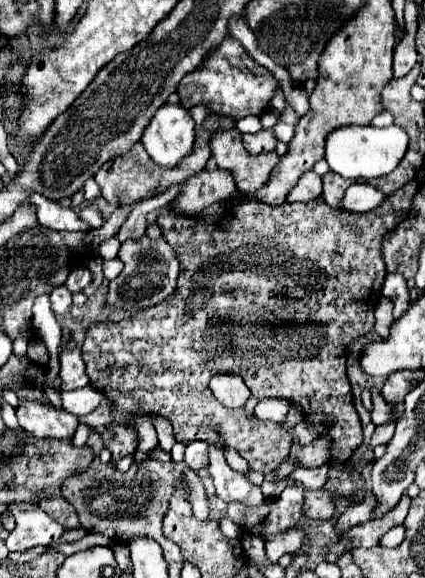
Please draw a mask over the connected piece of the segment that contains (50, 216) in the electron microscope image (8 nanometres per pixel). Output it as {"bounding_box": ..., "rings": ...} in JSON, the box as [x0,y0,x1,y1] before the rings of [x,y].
{"bounding_box":[29,192,89,230],"rings":[[[33,192],[29,202],[37,206],[37,220],[51,230],[89,230],[89,224],[81,222],[75,210],[61,208],[57,202],[47,200],[41,194]]]}

